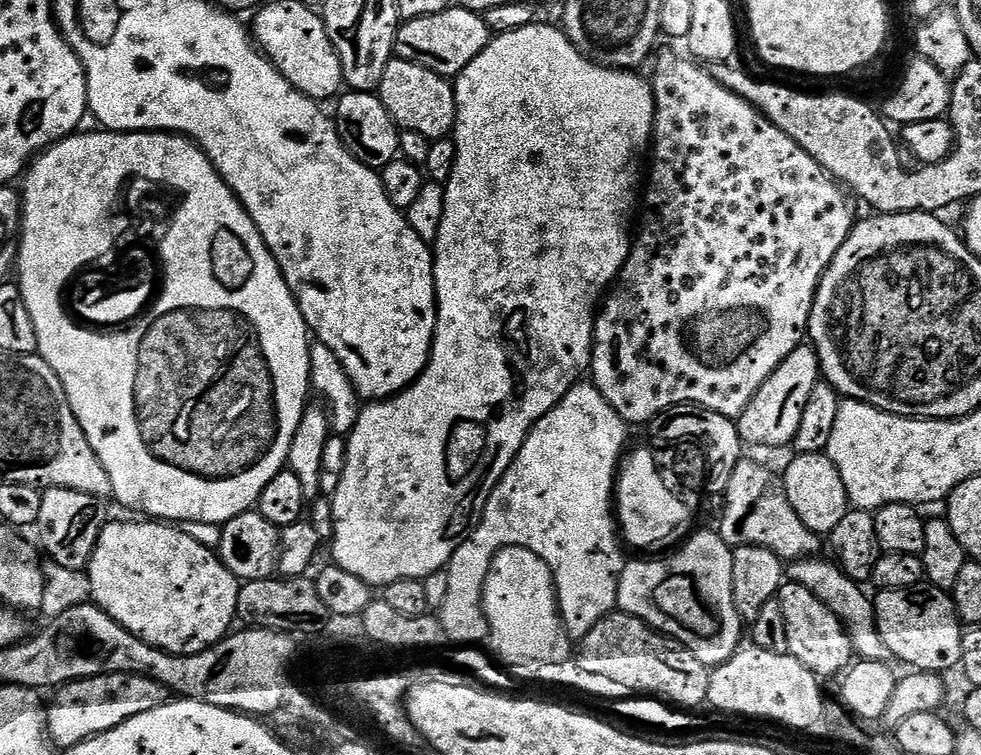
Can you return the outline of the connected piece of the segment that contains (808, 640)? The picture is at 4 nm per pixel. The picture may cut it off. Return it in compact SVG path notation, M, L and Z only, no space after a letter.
M785 582L780 585L778 599L786 617L788 655L798 658L798 662L802 662L802 666L806 666L806 670L813 672L817 678L839 677L854 660L852 643L844 623L821 600L814 598L806 586Z

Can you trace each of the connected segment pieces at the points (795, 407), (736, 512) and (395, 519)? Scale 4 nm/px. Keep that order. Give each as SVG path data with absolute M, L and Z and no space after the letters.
M810 346L794 349L778 366L778 370L774 370L774 374L762 382L750 406L746 406L746 410L738 417L741 441L745 445L757 444L760 448L791 445L794 434L798 434L798 425L802 422L802 410L806 410L806 401L820 379L820 363L814 349Z
M742 458L730 474L730 482L722 493L724 513L720 516L718 531L720 537L735 550L742 546L762 546L778 554L785 562L803 560L805 556L817 555L821 550L821 537L811 532L794 514L790 498L786 498L784 477L779 471L767 468L756 460Z
M534 22L530 26L526 26L522 30L510 30L509 32L501 32L493 35L488 41L488 45L482 50L482 54L478 54L478 58L474 58L474 62L470 62L470 66L466 66L455 77L454 87L456 90L456 127L454 129L454 139L456 142L456 161L454 162L454 174L444 185L444 193L446 194L446 206L442 214L442 226L438 230L438 238L434 241L434 278L436 279L436 333L432 339L432 353L428 359L428 365L424 368L424 373L408 388L404 388L396 396L389 396L386 400L374 400L365 403L361 407L360 415L356 418L356 424L352 427L351 432L347 433L348 453L346 454L346 470L342 474L342 482L338 482L338 490L330 498L332 501L332 509L334 510L334 522L332 523L332 538L330 547L332 547L331 559L342 570L350 570L350 574L355 574L357 578L362 578L362 582L373 586L383 586L390 582L398 582L402 578L414 578L415 580L423 580L425 576L434 574L441 570L447 569L448 563L452 561L452 555L458 550L458 546L462 546L462 542L475 530L476 525L480 523L484 517L484 507L490 498L490 494L494 490L494 486L498 486L498 482L502 478L502 474L506 474L506 470L510 466L510 462L514 462L514 458L518 454L518 450L522 450L522 442L526 442L526 438L530 434L530 430L540 419L557 402L563 398L573 386L581 383L580 376L589 371L592 363L592 339L596 333L596 316L598 305L601 303L602 297L613 287L614 281L624 268L624 264L628 261L628 250L632 246L634 239L634 220L632 224L632 207L637 207L638 193L642 188L642 172L640 176L640 163L645 163L646 157L650 152L652 144L652 127L656 121L656 103L654 102L654 94L652 93L651 83L647 79L644 80L636 70L625 70L622 68L605 68L602 64L596 64L593 60L588 59L569 42L568 37L564 35L559 27L551 28L548 24L540 24Z

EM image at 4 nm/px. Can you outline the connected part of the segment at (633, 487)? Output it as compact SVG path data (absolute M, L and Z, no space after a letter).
M646 446L638 449L629 460L627 457L614 484L614 512L618 517L619 531L623 539L628 539L636 548L652 548L670 539L679 528L686 527L694 520L694 515L689 511L684 512L684 507L668 496L668 488L660 484L660 476L656 476L656 468L652 468L652 451L651 447Z

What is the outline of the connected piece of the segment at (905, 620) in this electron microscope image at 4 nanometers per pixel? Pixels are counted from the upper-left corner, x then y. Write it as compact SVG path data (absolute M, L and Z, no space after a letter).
M925 582L914 588L880 592L874 603L882 642L886 642L897 661L900 659L909 664L909 669L918 672L948 674L951 668L959 669L964 632L962 621L956 614L956 603L949 593Z

